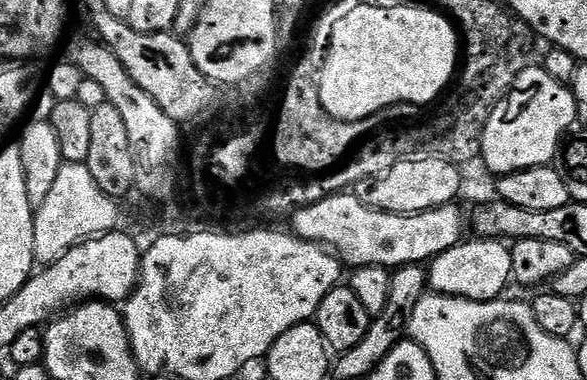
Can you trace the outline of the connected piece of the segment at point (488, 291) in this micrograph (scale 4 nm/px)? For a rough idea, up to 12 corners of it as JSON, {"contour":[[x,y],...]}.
{"contour":[[468,238],[429,263],[434,294],[488,303],[513,283],[511,247]]}

